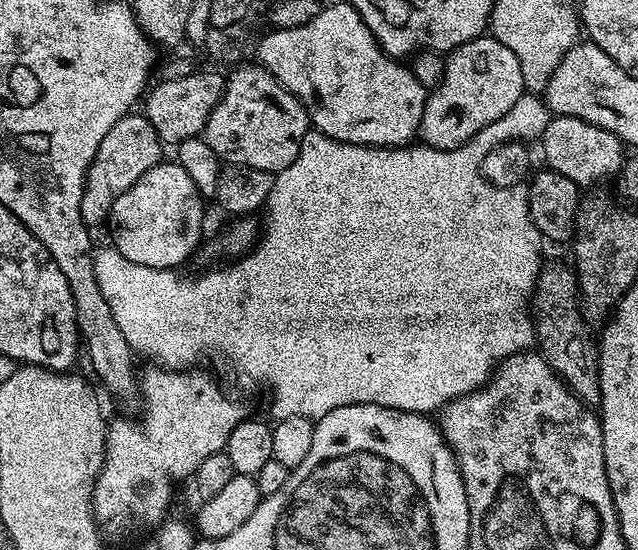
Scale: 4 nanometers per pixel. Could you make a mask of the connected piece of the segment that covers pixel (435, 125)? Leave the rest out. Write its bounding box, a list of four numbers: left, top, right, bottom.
[419,33,525,151]

